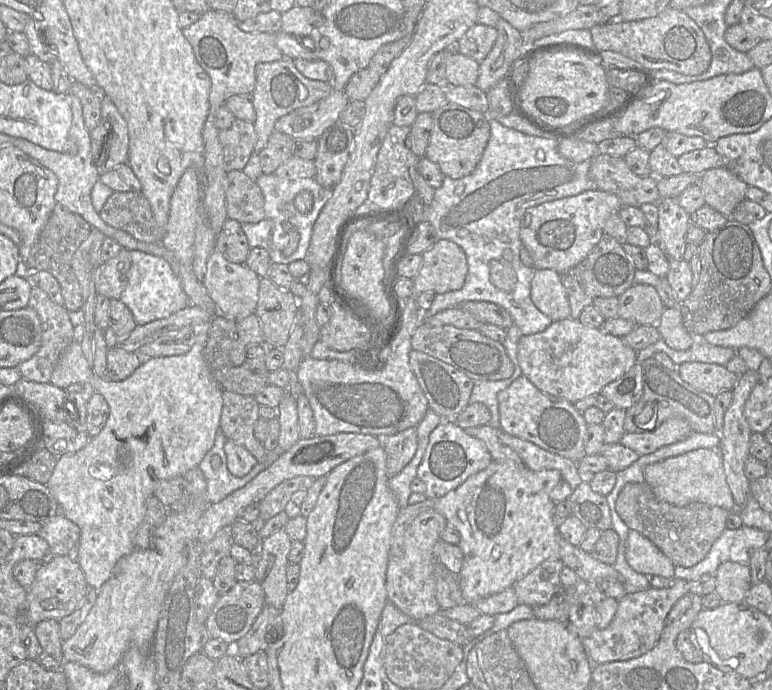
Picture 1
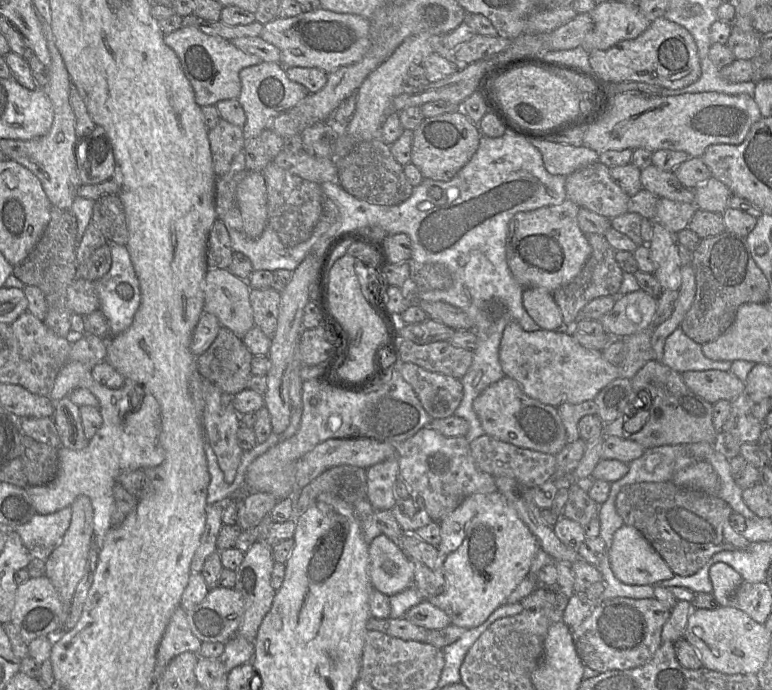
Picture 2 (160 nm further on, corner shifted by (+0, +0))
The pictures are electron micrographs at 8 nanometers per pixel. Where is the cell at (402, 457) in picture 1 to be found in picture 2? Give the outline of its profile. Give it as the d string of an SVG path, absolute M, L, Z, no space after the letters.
M397 453L366 471L368 502L375 511L391 510L396 503L394 483L400 477Z

